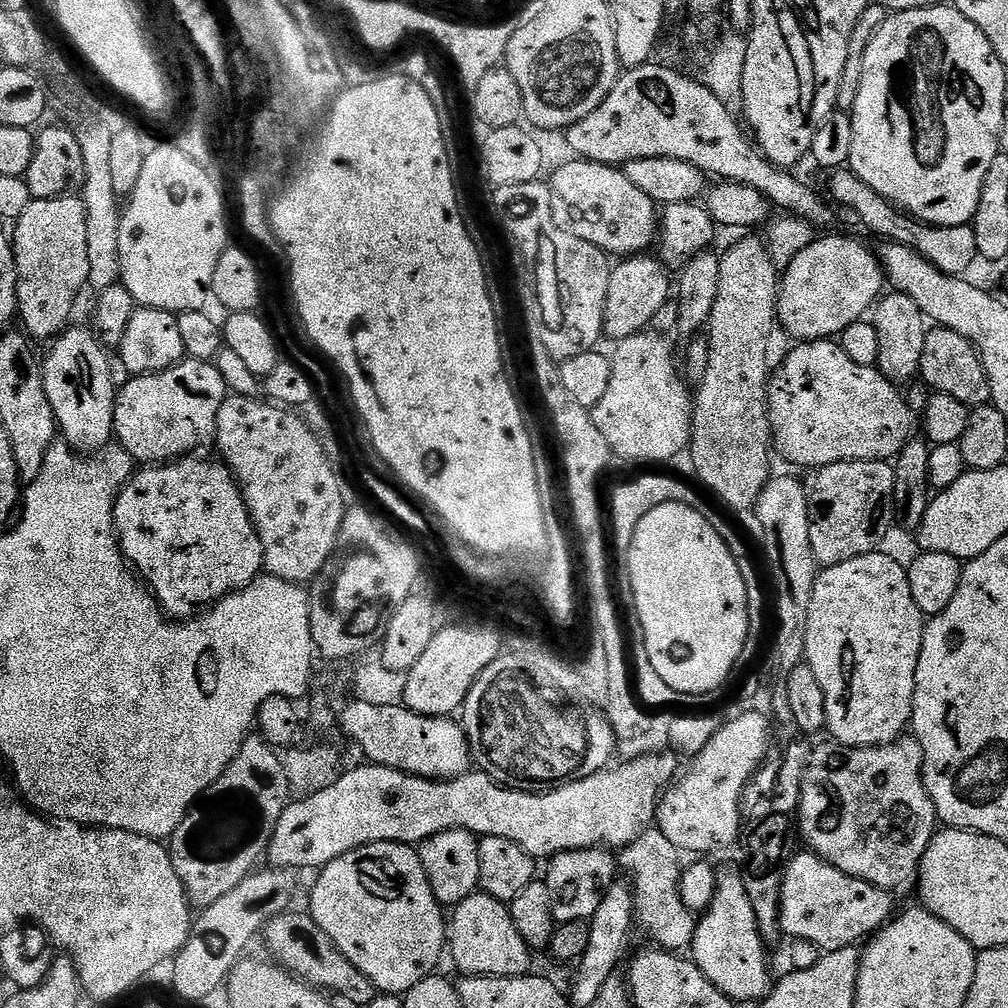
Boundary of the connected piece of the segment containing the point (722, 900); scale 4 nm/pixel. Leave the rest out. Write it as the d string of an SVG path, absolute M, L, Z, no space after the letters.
M724 864L715 869L715 875L713 900L697 919L690 959L710 978L714 987L730 999L763 1001L774 983L774 976L768 973L769 949L760 937L741 865Z

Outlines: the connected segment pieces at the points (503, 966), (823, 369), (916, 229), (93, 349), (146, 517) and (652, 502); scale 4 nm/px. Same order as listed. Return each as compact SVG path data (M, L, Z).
M482 891L466 897L461 904L451 909L450 923L446 928L446 948L450 956L452 952L452 960L464 976L522 976L529 971L530 949L522 934L518 934L518 926L514 926L509 905L490 898Z
M835 339L810 340L797 343L795 347L796 349L781 362L780 369L777 372L775 369L771 373L768 385L768 421L772 427L772 443L775 451L780 451L790 463L797 464L800 468L812 468L811 470L819 470L826 467L827 464L842 462L843 460L891 461L913 435L912 419L914 419L914 413L912 407L908 404L905 393L892 381L887 380L880 373L879 368L875 366L858 366L858 362L846 358L846 354L841 350L839 343Z
M847 167L835 169L832 176L832 196L839 206L850 206L855 209L861 218L861 225L868 227L879 239L884 242L904 244L908 248L915 249L920 255L931 261L942 273L950 273L951 276L965 275L967 269L977 261L977 242L971 225L962 227L934 227L922 224L915 217L901 212L891 204L885 196L878 194L878 190L870 190L862 178L858 178Z
M69 327L51 341L52 349L48 357L43 357L42 371L46 398L50 398L50 406L56 415L56 426L63 443L69 444L81 454L101 452L107 444L114 440L114 406L116 405L117 388L110 382L109 353L105 345L91 331L84 328Z
M191 455L133 471L118 494L112 515L124 559L154 593L157 604L172 618L195 613L215 604L223 596L242 590L261 575L264 568L262 542L254 530L244 495L232 479L232 471L227 464L215 459L196 459L200 458Z
M640 476L637 480L628 480L625 484L618 485L612 492L613 534L621 540L621 545L627 546L634 538L634 530L638 526L638 522L642 522L642 518L646 518L646 514L650 514L650 510L654 510L654 506L662 506L670 502L678 502L682 506L690 506L694 510L698 510L702 514L702 518L706 518L706 522L710 522L710 526L714 526L714 530L718 530L722 542L726 542L726 546L730 546L730 554L734 554L734 558L738 562L738 570L742 573L742 582L746 582L748 611L756 614L756 611L764 604L764 592L760 589L760 576L756 573L756 564L752 561L752 556L748 553L743 538L690 485L683 484L682 481L675 480L672 476Z

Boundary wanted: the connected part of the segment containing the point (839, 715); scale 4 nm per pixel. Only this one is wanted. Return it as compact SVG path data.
M874 551L862 554L858 558L850 558L850 562L842 562L838 566L823 569L816 577L816 585L810 598L810 610L806 618L804 631L804 660L806 667L814 670L814 678L818 678L818 686L822 686L822 698L826 698L826 722L824 723L827 735L835 743L843 744L846 748L883 748L886 744L893 744L895 740L905 735L912 719L912 703L914 702L914 682L918 670L918 658L922 654L922 638L926 617L918 610L918 602L914 602L914 594L910 594L908 569L886 555Z

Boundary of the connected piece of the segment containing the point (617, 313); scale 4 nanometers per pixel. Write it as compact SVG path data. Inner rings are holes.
M638 255L619 261L612 269L609 289L606 292L606 307L603 311L605 335L619 342L645 331L658 310L669 301L669 273L659 259Z

